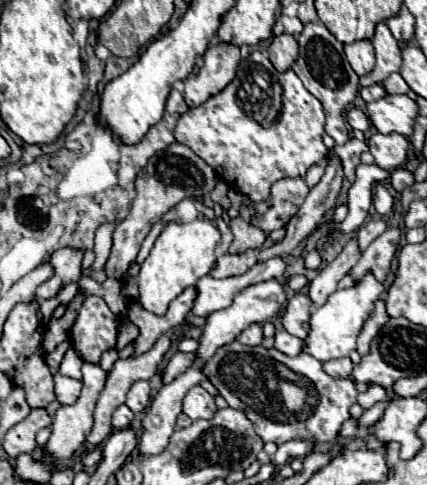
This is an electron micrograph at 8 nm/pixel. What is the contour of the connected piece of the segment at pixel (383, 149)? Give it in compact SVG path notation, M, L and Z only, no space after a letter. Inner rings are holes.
M372 134L368 138L368 148L376 160L376 164L388 172L400 168L406 164L408 160L408 148L410 148L410 142L406 136L402 134Z

